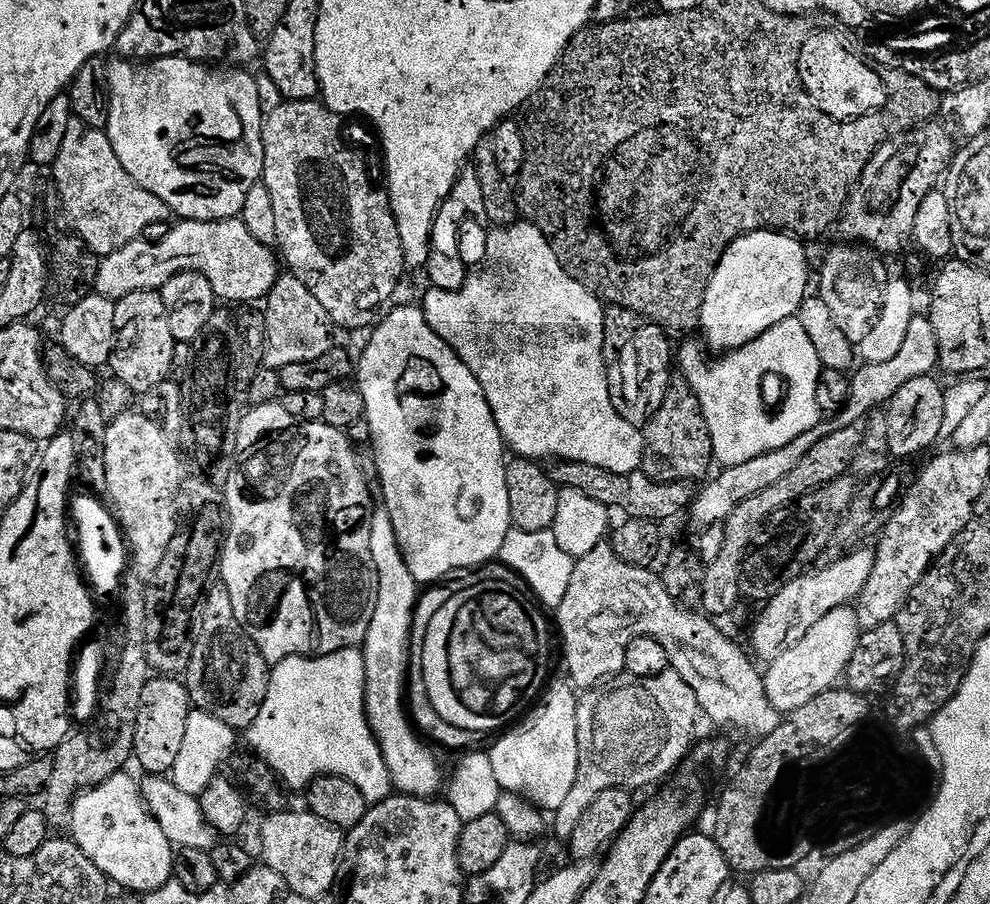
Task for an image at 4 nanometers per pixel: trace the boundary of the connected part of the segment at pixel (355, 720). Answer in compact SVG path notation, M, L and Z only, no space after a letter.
M347 648L329 656L286 658L271 669L266 702L256 721L246 729L252 752L269 764L285 789L304 790L320 776L341 776L362 790L369 805L382 803L387 796L393 795L394 789L382 750L368 725L364 709L365 690L366 666L360 648Z

